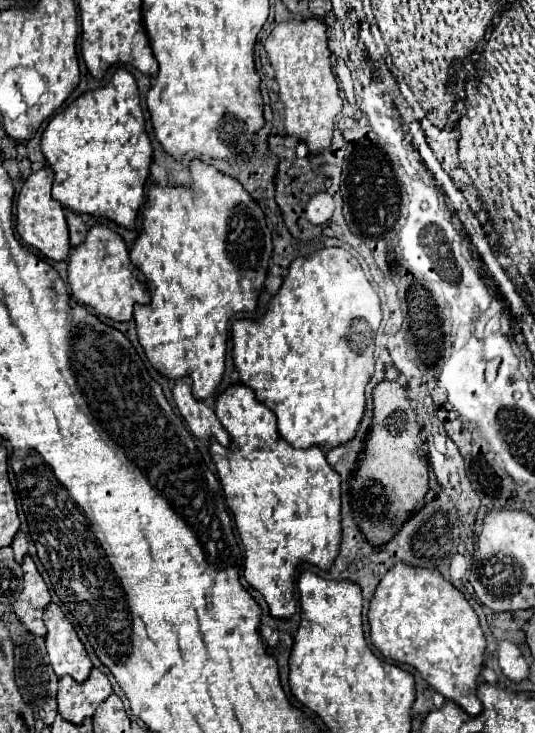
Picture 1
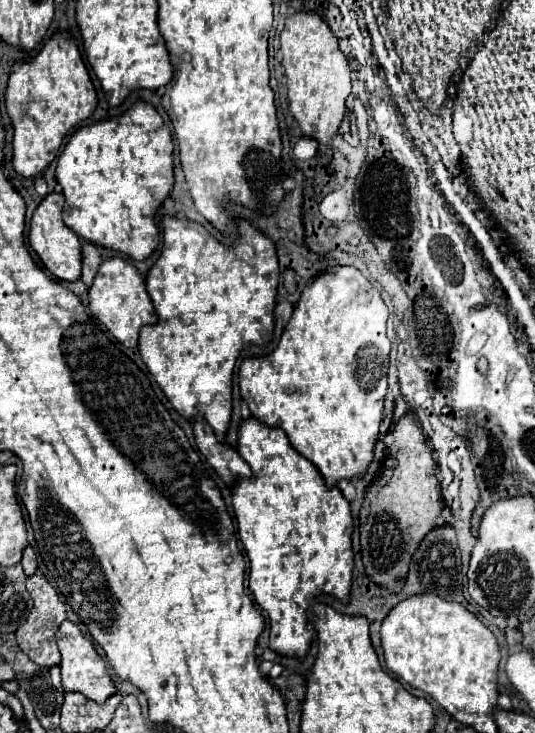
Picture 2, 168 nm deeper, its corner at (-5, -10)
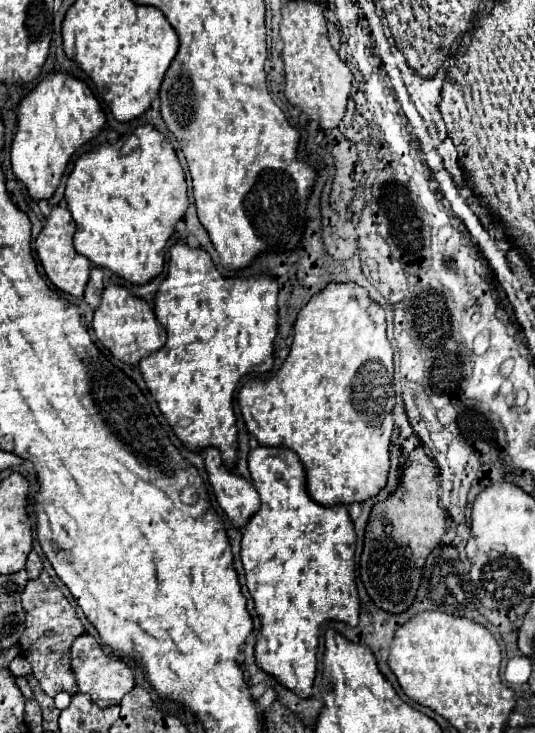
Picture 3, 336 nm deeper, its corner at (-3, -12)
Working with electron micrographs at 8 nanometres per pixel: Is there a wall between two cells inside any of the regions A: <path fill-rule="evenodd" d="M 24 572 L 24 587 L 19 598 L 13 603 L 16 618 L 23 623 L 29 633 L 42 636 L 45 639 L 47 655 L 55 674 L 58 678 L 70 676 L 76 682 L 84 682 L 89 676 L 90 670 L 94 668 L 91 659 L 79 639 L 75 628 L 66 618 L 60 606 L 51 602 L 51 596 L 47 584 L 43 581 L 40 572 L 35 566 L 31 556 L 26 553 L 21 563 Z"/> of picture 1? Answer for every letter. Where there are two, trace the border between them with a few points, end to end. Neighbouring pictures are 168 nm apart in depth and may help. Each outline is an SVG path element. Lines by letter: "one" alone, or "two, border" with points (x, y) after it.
A: two, border (50, 601), (43, 608), (41, 615), (45, 626), (44, 636)

